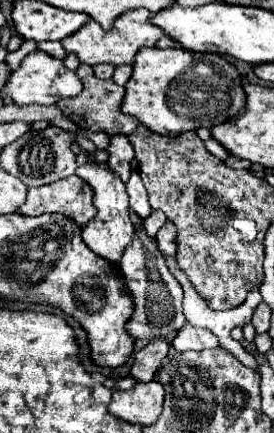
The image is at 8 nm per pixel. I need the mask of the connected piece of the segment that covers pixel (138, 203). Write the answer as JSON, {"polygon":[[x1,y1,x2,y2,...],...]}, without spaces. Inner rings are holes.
{"polygon":[[135,171,131,173,131,179,127,183,127,193,129,193,129,205,131,205,131,209,141,219,147,219,153,213,153,209,151,209,151,205,147,201,147,191,145,191,145,187,141,183,141,177]]}

